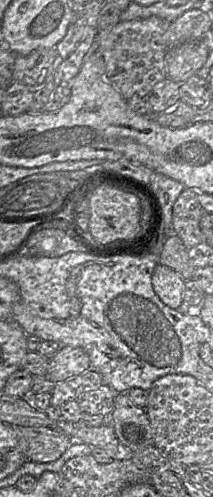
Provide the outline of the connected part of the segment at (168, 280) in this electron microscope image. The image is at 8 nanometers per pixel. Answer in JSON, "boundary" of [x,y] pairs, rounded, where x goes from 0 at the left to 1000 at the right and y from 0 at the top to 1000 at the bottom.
{"boundary":[[[746,529],[714,553],[714,573],[742,598],[798,620],[831,622],[859,608],[869,563],[798,537]]]}

